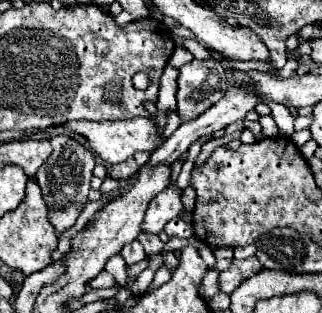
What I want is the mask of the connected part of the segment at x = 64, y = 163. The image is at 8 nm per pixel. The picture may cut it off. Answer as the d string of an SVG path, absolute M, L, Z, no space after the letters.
M55 136L49 142L53 146L53 152L49 160L43 164L43 168L39 168L39 172L35 174L35 182L39 184L43 200L47 204L47 210L49 210L47 218L53 224L57 236L61 238L61 234L75 224L83 206L87 204L89 182L93 178L93 168L95 168L95 156L89 148L81 146L79 142L67 136Z

